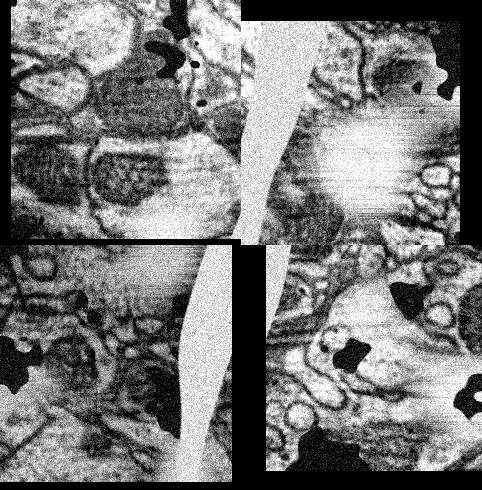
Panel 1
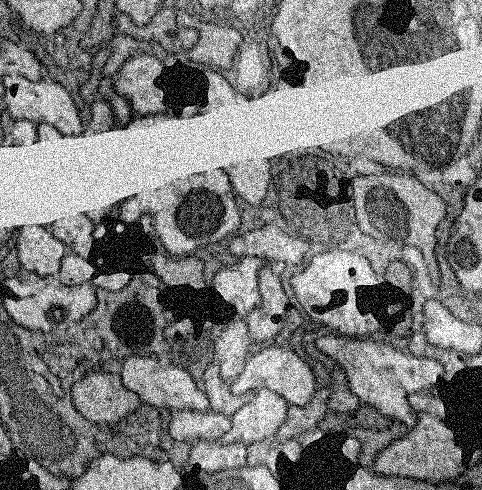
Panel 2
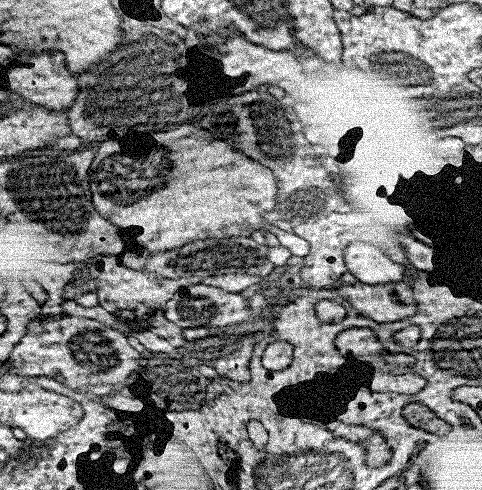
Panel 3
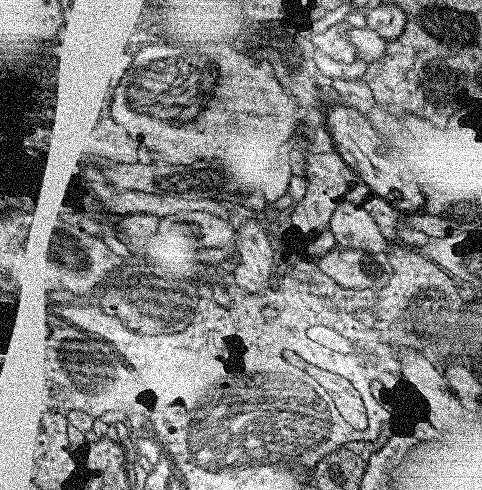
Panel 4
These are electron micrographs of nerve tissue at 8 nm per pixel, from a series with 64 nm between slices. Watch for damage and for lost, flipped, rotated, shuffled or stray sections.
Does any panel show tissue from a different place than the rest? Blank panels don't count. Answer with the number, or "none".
2

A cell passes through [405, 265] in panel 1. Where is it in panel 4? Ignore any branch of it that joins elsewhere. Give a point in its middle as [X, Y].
[351, 269]

